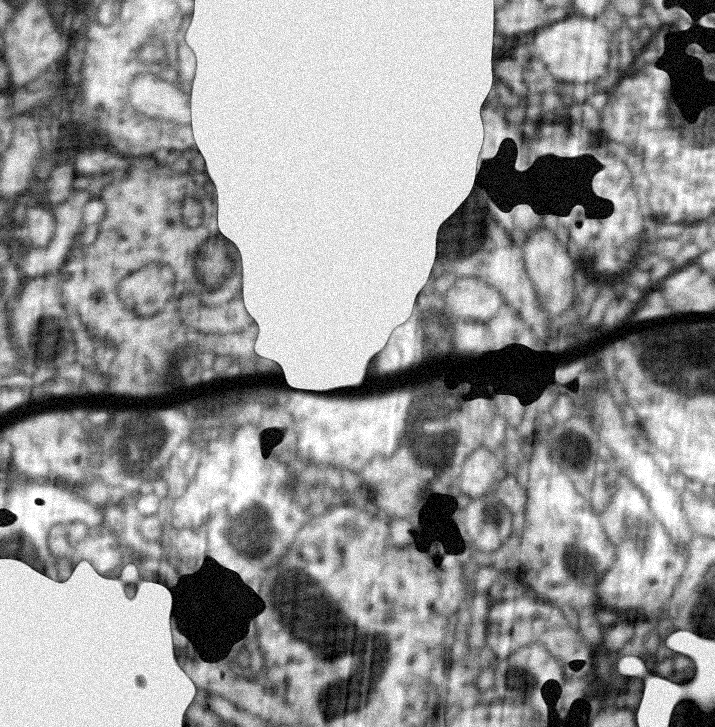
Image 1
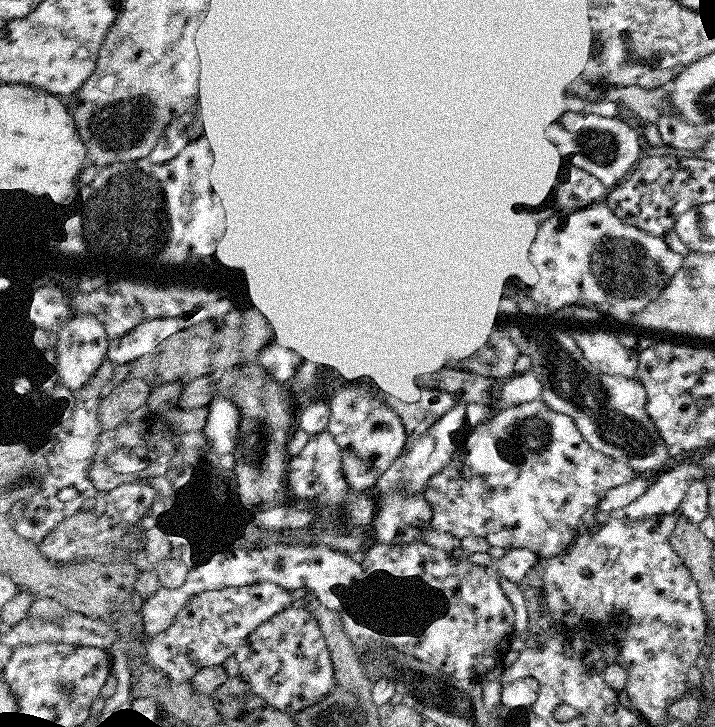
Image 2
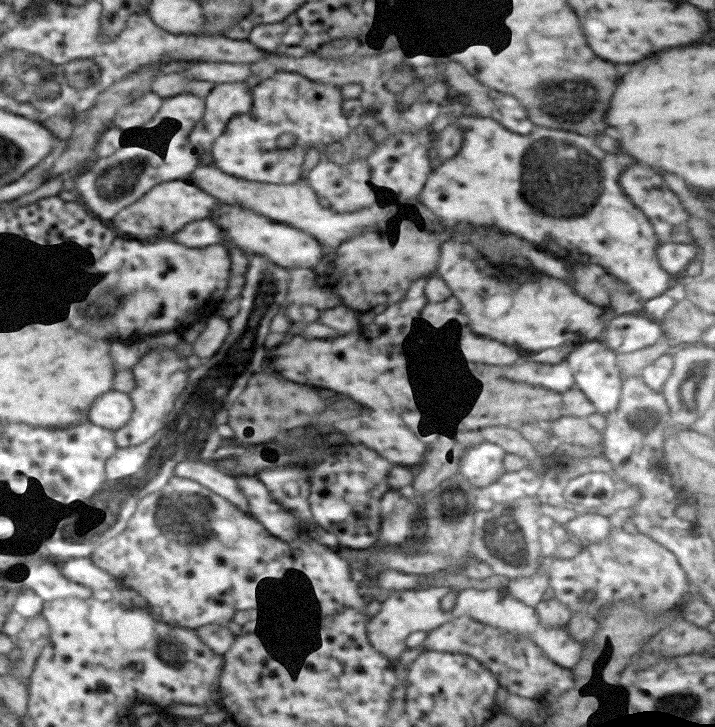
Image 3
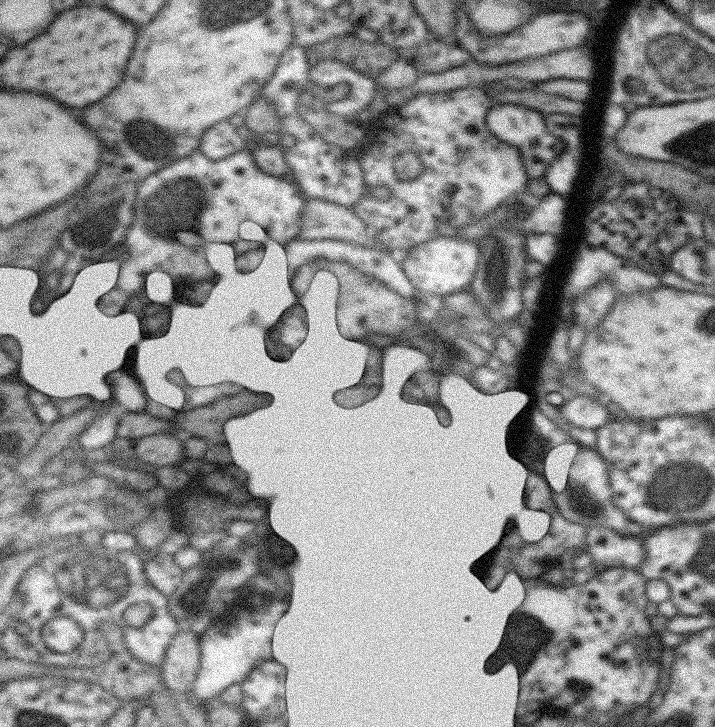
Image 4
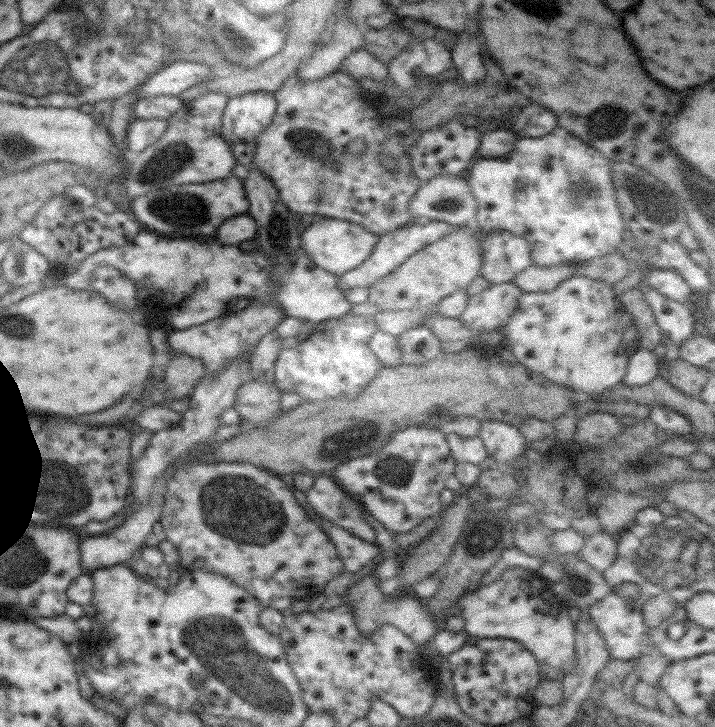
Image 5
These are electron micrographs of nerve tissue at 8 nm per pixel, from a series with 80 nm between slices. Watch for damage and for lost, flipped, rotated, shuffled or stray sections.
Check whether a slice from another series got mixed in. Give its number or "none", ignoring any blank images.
1

